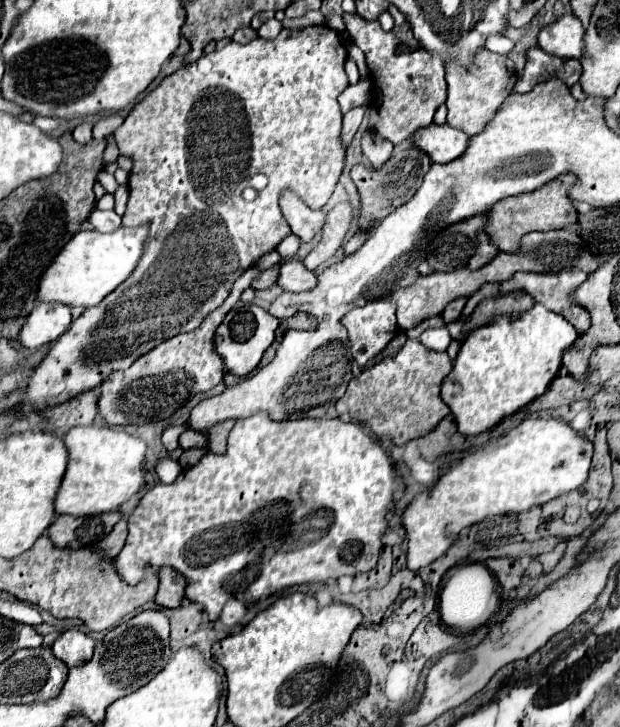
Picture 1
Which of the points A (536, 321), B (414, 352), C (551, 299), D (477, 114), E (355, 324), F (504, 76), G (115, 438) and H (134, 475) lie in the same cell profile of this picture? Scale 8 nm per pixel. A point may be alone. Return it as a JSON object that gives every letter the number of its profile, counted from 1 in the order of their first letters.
{"A":1,"B":2,"C":3,"D":4,"E":5,"F":4,"G":6,"H":6}

